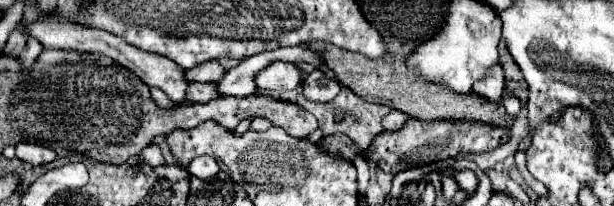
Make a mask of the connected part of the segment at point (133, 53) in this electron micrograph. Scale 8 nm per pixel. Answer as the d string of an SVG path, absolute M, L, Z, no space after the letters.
M40 18L36 22L32 22L30 26L26 26L28 36L40 40L44 44L44 48L54 48L54 50L78 50L78 52L96 52L96 54L104 54L112 60L116 60L118 64L122 64L124 68L128 68L130 72L134 72L144 84L148 86L156 86L160 90L164 90L174 102L184 102L186 96L186 80L184 80L184 70L172 62L166 56L158 56L158 54L150 54L144 52L132 44L128 44L124 38L114 36L106 30L98 30L98 28L88 28L88 26L80 26L74 22L68 22L66 18Z

